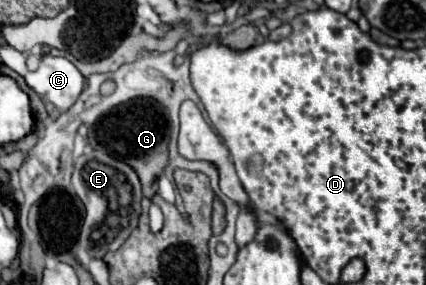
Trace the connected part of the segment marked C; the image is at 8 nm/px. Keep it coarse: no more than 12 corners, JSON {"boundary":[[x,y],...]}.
{"boundary":[[45,55],[21,77],[67,111],[85,85],[69,59]]}

